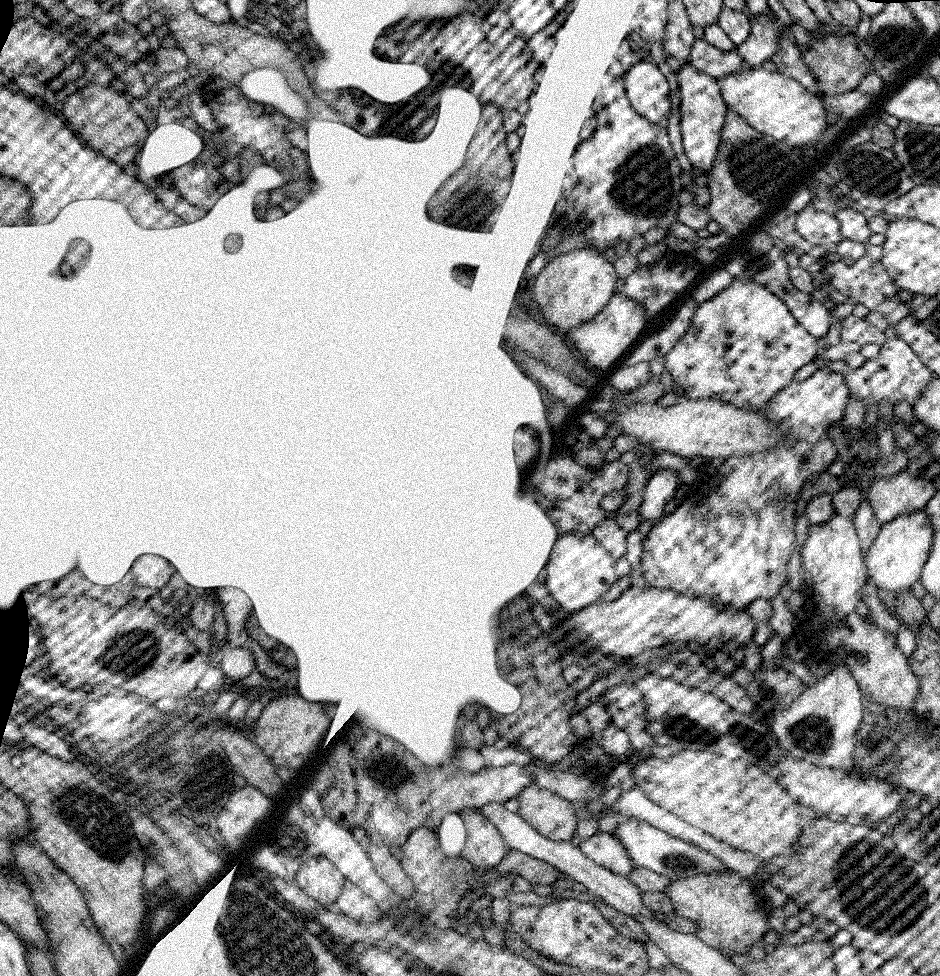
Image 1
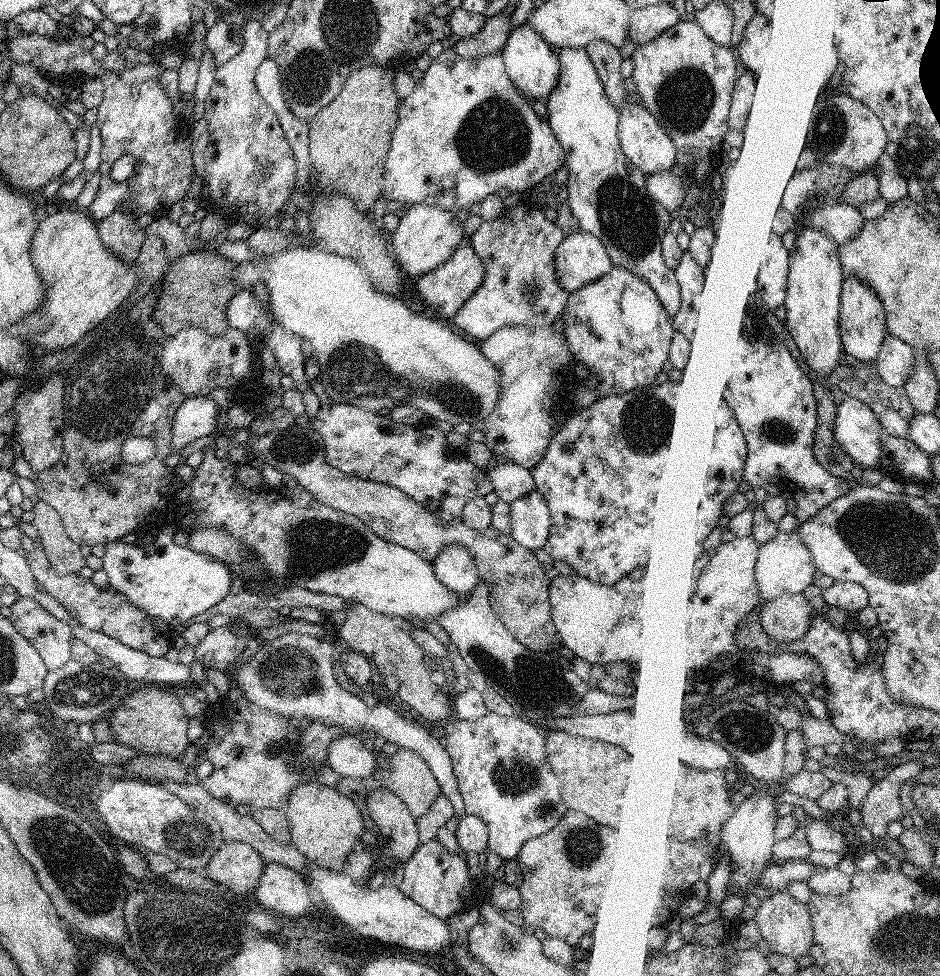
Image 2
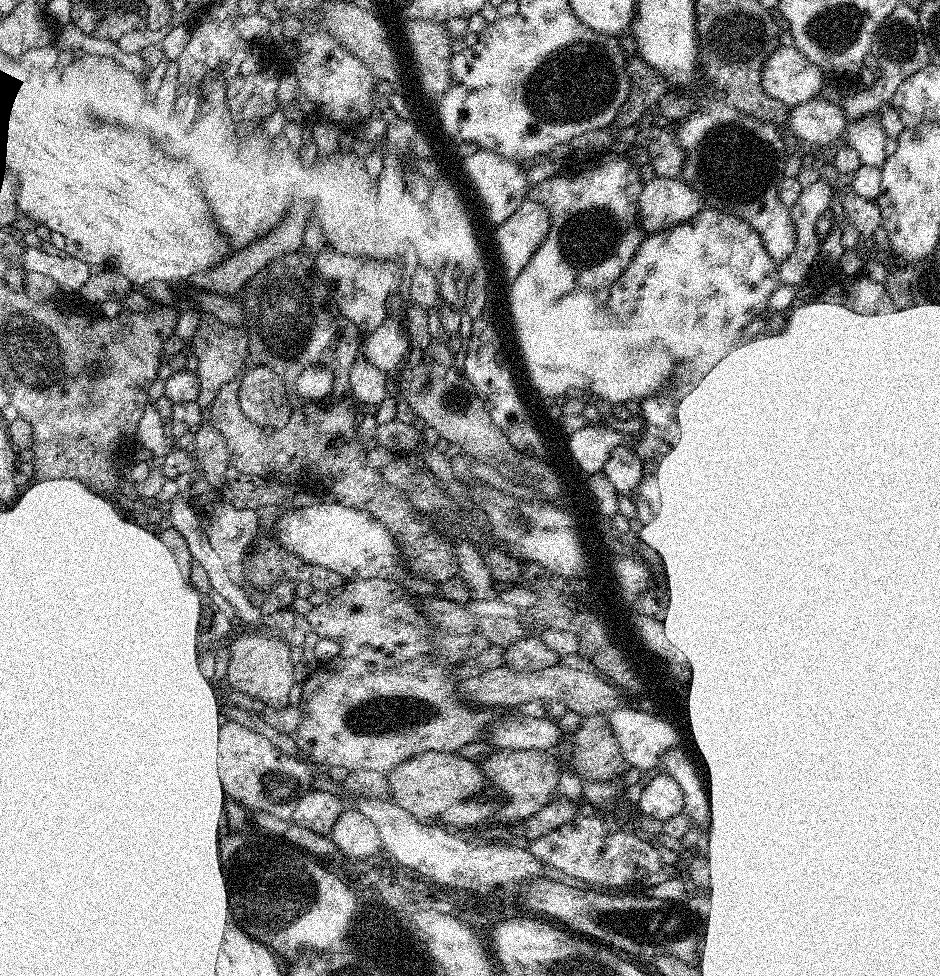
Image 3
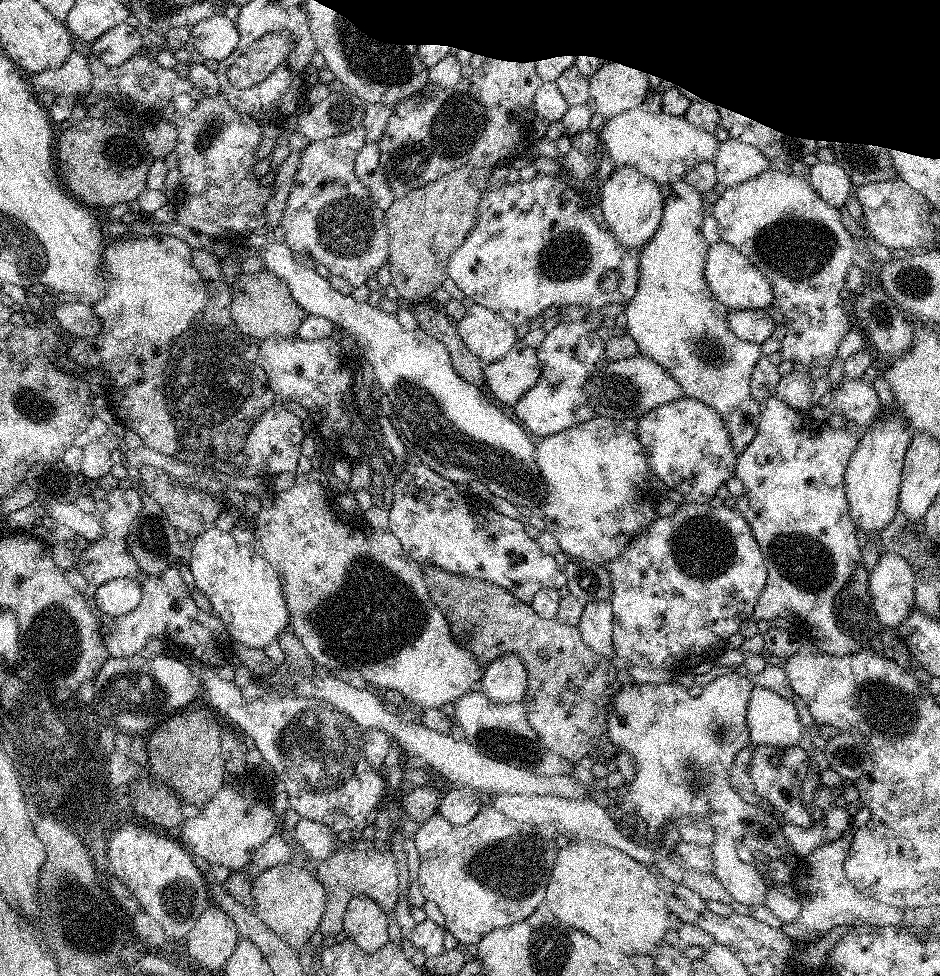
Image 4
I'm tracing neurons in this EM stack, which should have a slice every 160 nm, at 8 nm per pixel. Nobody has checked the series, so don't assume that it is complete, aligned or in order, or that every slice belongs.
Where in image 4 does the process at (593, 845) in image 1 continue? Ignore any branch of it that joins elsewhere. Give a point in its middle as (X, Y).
(431, 938)

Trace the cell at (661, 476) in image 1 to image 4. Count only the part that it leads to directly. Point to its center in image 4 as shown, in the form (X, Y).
(595, 626)

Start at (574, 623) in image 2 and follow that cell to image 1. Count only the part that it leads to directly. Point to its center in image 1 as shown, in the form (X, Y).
(828, 625)

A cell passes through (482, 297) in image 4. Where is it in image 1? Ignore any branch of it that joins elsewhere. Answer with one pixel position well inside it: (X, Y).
(631, 176)

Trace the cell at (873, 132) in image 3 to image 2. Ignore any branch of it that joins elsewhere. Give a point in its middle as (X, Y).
(774, 259)

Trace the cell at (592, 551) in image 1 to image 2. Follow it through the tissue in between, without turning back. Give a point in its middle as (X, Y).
(457, 569)

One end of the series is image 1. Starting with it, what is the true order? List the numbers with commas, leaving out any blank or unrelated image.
1, 3, 2, 4

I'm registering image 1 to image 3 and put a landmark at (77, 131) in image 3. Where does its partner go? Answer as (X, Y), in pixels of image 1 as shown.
(61, 158)

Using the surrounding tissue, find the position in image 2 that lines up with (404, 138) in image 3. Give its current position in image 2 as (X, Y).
(283, 240)

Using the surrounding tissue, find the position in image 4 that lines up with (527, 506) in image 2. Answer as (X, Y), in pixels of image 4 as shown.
(592, 600)

